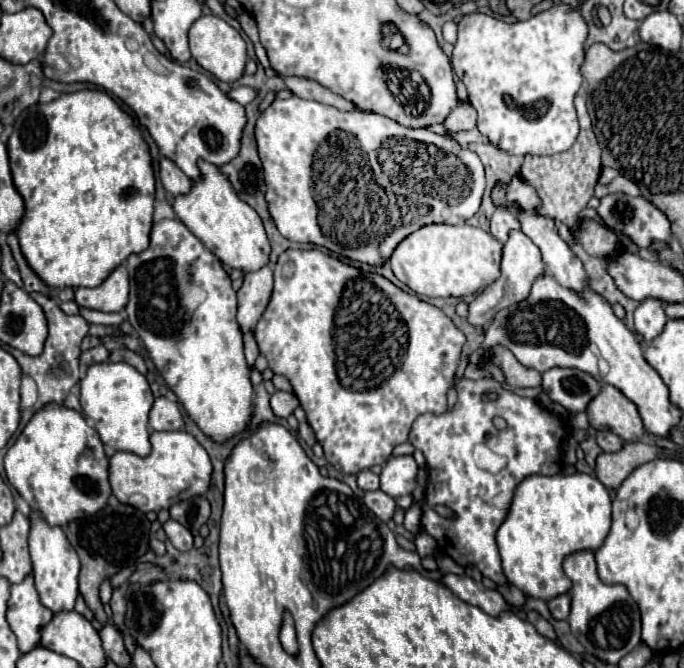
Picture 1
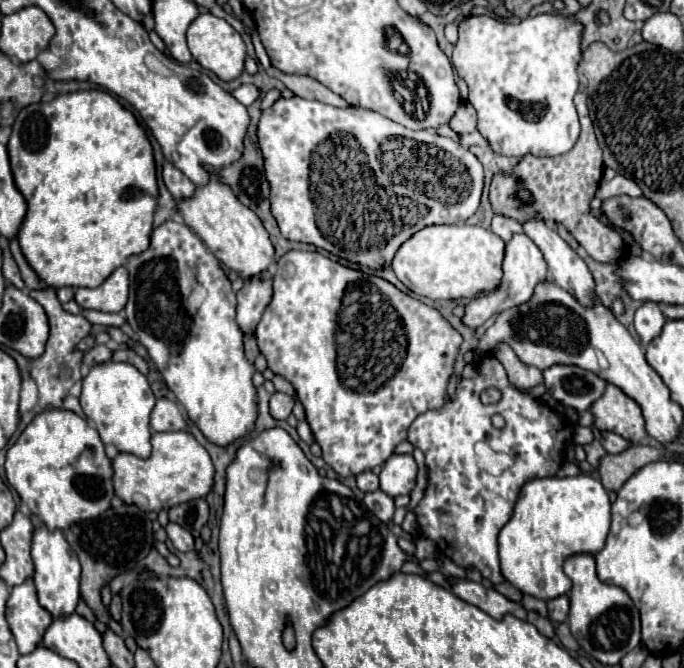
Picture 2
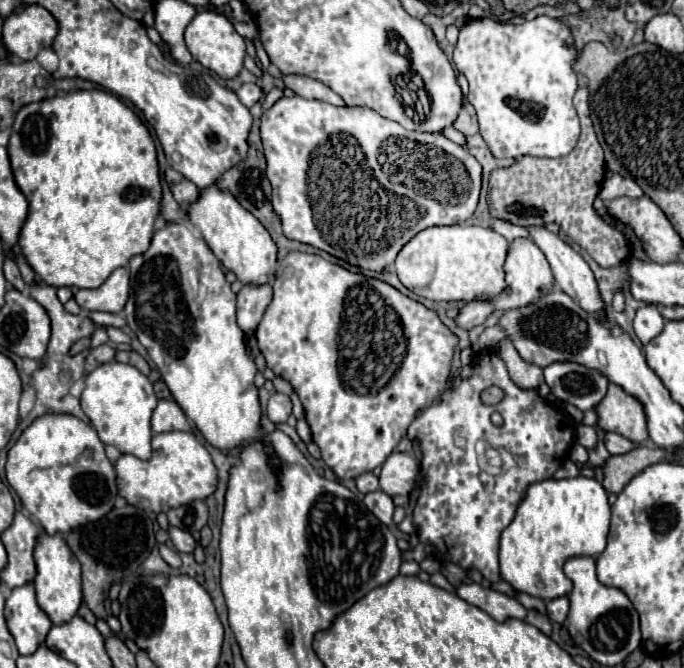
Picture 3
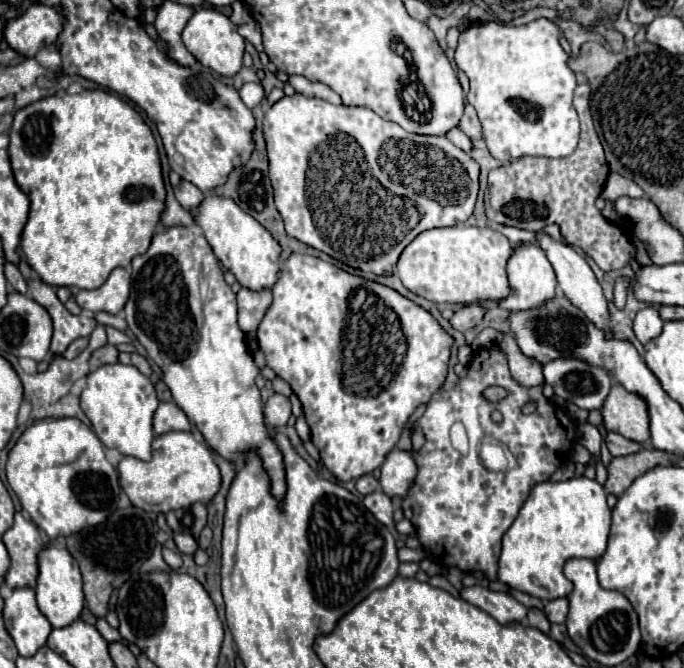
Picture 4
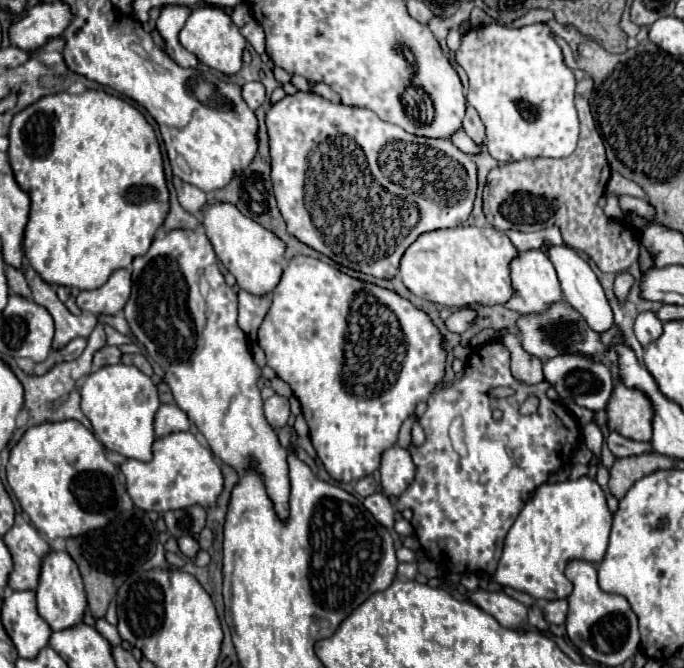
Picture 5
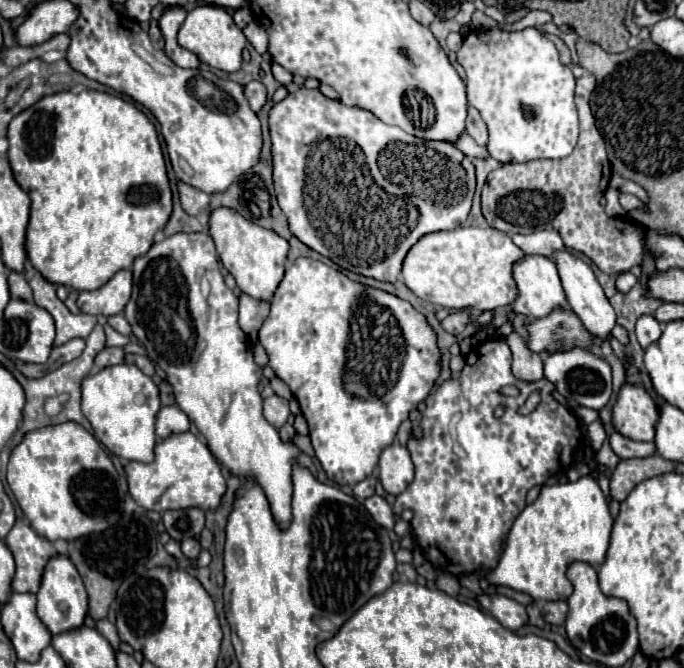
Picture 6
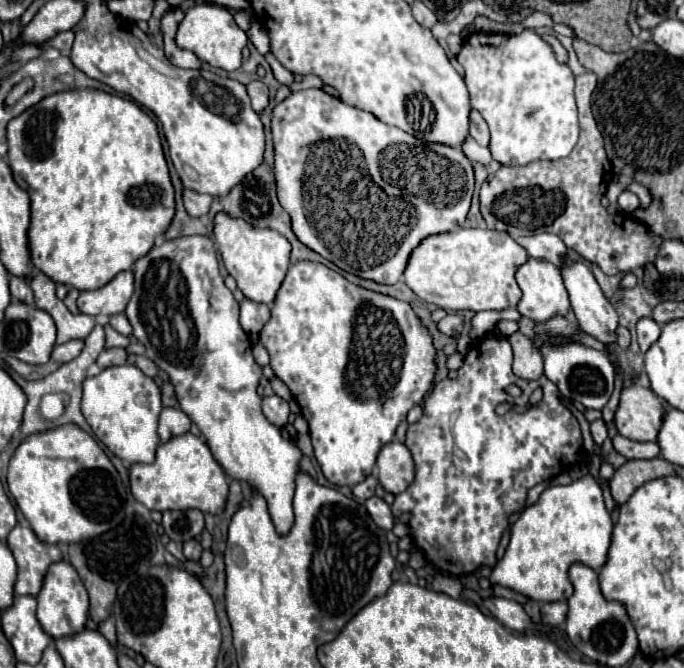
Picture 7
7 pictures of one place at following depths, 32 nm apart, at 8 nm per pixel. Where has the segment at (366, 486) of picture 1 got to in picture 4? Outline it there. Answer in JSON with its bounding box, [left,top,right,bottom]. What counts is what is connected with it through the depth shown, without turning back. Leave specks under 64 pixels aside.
[356,474,380,496]

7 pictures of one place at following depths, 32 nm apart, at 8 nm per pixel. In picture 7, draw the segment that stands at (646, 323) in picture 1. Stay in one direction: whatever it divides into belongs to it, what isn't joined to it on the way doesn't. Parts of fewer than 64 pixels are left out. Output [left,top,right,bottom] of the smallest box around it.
[636,318,660,352]

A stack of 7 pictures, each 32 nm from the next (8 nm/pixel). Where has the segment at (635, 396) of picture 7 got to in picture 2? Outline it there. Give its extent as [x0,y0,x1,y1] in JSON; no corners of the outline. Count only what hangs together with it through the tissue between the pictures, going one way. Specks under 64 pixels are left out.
[590,384,646,444]

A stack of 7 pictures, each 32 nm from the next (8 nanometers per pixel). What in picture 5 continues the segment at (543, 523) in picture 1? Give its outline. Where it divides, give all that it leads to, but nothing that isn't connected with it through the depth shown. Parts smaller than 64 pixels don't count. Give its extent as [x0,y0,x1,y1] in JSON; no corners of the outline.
[492,476,612,600]

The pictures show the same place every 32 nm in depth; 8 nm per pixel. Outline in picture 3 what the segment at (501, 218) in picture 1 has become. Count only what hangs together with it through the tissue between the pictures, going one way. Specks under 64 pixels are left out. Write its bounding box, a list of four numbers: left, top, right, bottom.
[492,218,528,242]

